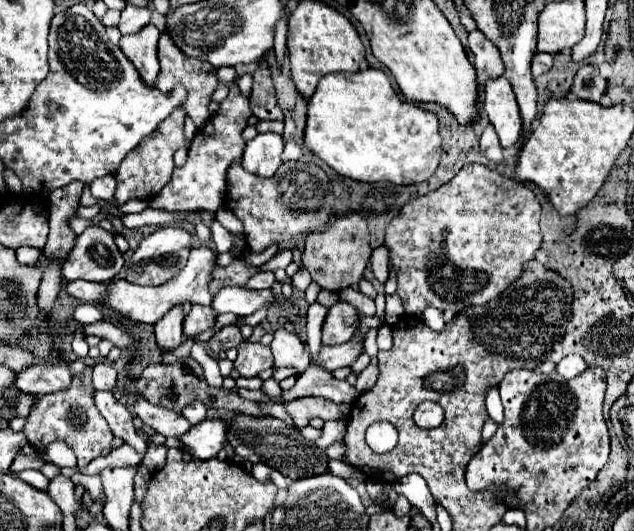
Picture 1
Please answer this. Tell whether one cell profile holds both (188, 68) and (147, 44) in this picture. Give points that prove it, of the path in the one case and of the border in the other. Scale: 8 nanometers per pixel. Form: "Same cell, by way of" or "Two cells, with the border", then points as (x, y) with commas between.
Two cells, with the border (154, 86), (161, 70), (158, 58), (158, 42), (161, 36), (161, 32)

